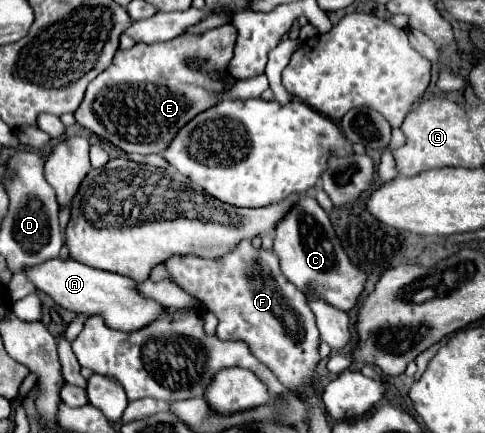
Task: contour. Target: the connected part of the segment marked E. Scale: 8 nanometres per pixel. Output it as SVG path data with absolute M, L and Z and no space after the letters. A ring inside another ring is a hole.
M224 24L212 30L206 30L198 36L180 36L170 42L156 42L156 44L134 44L130 50L116 52L112 64L100 72L86 88L86 96L80 104L80 108L74 112L74 118L80 126L92 130L100 138L106 138L108 142L116 144L124 152L130 154L160 154L168 142L174 138L174 134L196 114L204 112L204 108L210 108L220 102L222 90L228 88L224 80L216 76L214 70L226 72L228 62L232 58L236 42L236 28L232 24ZM188 56L196 56L202 64L202 70L190 70L184 60Z

